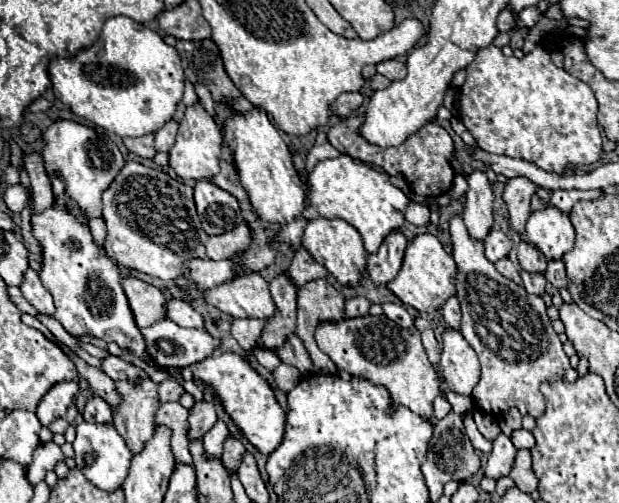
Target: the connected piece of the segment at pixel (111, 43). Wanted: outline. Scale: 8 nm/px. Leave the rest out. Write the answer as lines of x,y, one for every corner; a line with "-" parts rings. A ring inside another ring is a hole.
114,17
104,25
108,27
96,45
80,51
76,57
50,63
52,91
74,115
120,137
156,133
172,119
184,95
186,77
180,57
156,31
130,17
-
118,19
128,19
128,23

